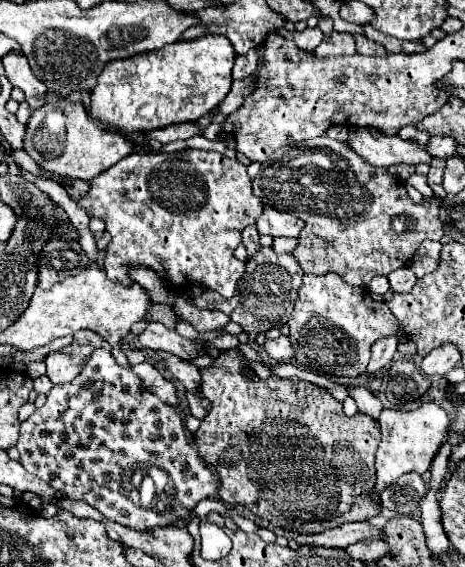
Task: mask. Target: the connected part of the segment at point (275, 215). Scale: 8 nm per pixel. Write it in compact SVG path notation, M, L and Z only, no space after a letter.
M265 207L255 225L261 235L271 237L299 237L301 229L305 227L299 217L285 211L277 211L273 207Z

